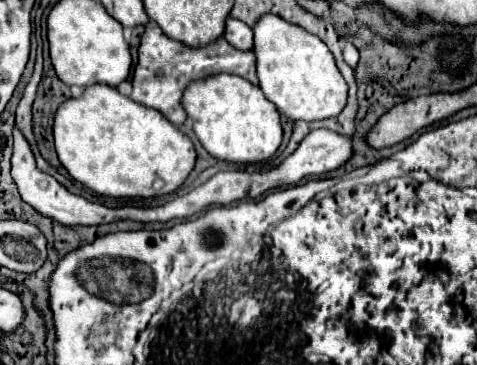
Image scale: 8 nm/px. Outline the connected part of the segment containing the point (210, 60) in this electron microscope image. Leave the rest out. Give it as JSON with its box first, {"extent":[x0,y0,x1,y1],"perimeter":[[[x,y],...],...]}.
{"extent":[132,25,258,127],"perimeter":[[[146,25],[146,31],[140,39],[140,49],[138,49],[138,65],[132,75],[132,87],[134,87],[132,101],[160,111],[170,123],[180,127],[188,117],[182,107],[182,95],[184,95],[184,89],[188,87],[188,83],[206,79],[206,77],[218,75],[218,73],[240,75],[246,81],[258,85],[256,57],[252,57],[252,51],[238,51],[226,39],[218,39],[216,43],[210,43],[206,47],[190,49],[190,47],[182,45],[180,41],[166,37],[160,27]]]}

